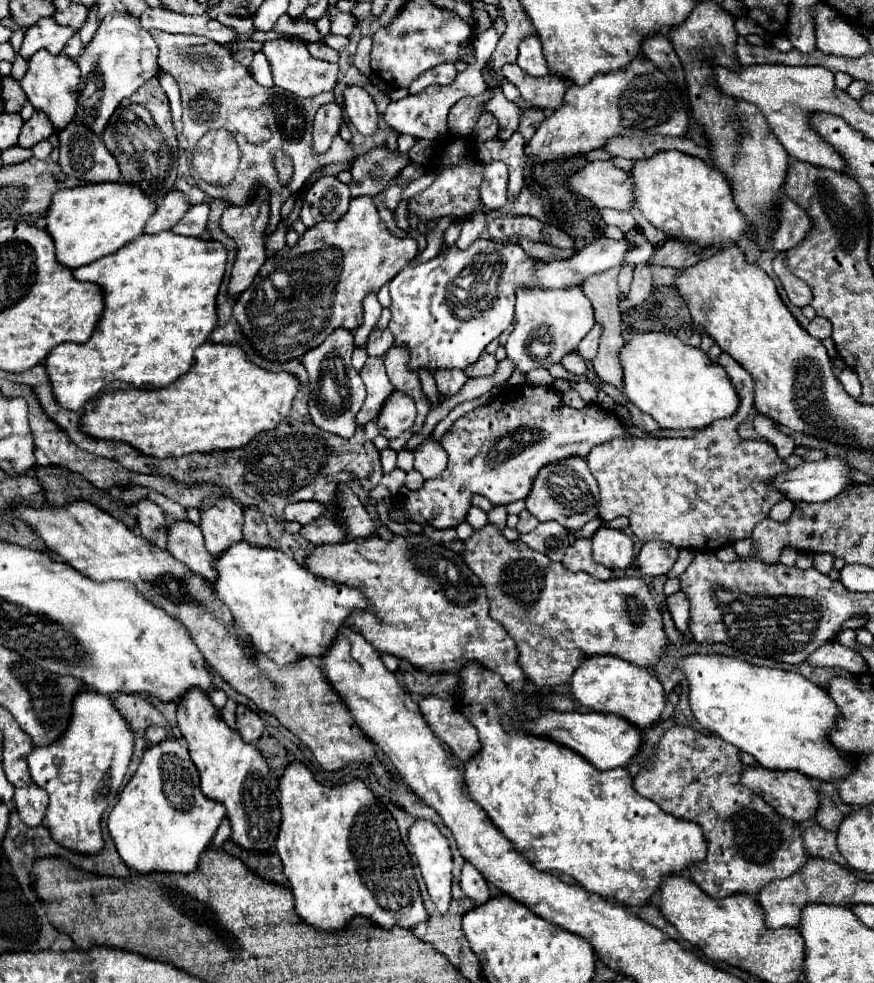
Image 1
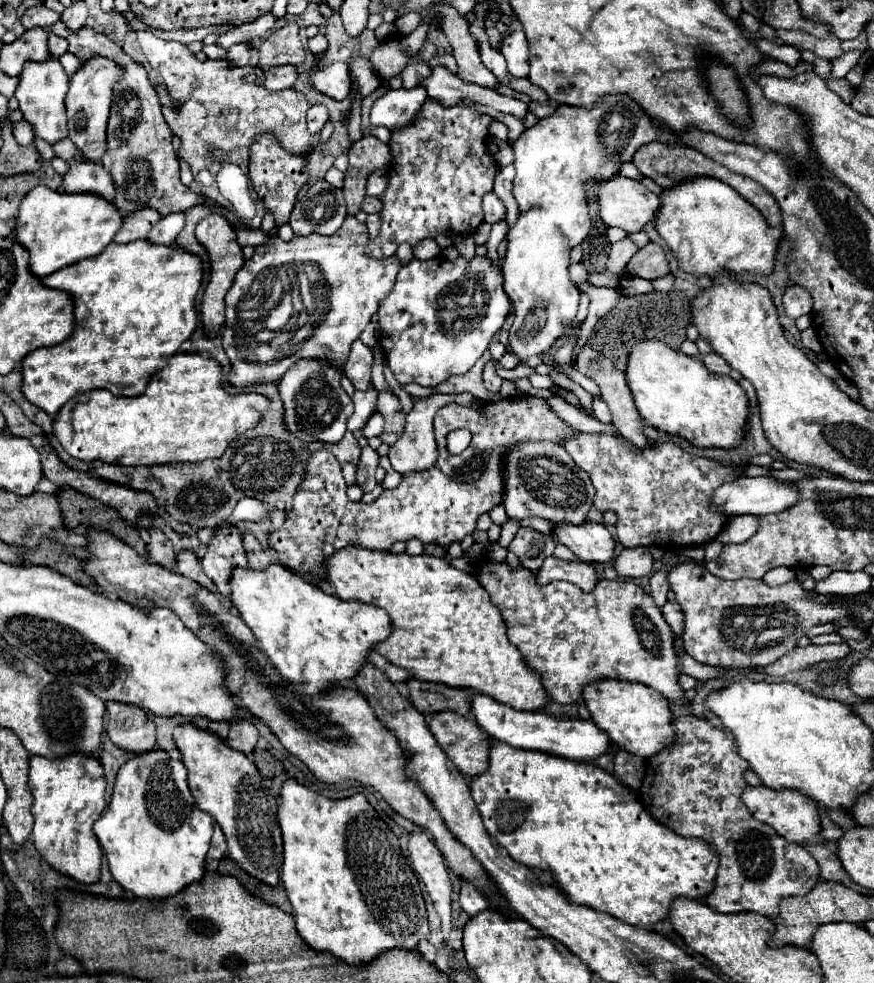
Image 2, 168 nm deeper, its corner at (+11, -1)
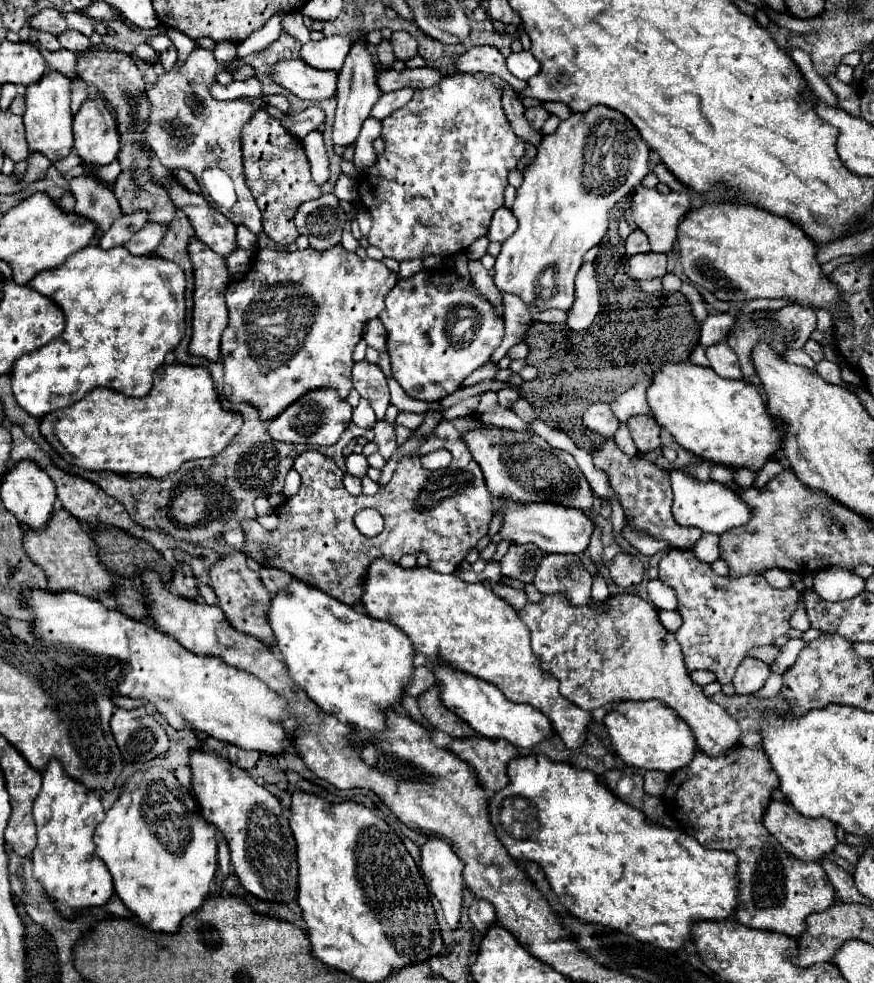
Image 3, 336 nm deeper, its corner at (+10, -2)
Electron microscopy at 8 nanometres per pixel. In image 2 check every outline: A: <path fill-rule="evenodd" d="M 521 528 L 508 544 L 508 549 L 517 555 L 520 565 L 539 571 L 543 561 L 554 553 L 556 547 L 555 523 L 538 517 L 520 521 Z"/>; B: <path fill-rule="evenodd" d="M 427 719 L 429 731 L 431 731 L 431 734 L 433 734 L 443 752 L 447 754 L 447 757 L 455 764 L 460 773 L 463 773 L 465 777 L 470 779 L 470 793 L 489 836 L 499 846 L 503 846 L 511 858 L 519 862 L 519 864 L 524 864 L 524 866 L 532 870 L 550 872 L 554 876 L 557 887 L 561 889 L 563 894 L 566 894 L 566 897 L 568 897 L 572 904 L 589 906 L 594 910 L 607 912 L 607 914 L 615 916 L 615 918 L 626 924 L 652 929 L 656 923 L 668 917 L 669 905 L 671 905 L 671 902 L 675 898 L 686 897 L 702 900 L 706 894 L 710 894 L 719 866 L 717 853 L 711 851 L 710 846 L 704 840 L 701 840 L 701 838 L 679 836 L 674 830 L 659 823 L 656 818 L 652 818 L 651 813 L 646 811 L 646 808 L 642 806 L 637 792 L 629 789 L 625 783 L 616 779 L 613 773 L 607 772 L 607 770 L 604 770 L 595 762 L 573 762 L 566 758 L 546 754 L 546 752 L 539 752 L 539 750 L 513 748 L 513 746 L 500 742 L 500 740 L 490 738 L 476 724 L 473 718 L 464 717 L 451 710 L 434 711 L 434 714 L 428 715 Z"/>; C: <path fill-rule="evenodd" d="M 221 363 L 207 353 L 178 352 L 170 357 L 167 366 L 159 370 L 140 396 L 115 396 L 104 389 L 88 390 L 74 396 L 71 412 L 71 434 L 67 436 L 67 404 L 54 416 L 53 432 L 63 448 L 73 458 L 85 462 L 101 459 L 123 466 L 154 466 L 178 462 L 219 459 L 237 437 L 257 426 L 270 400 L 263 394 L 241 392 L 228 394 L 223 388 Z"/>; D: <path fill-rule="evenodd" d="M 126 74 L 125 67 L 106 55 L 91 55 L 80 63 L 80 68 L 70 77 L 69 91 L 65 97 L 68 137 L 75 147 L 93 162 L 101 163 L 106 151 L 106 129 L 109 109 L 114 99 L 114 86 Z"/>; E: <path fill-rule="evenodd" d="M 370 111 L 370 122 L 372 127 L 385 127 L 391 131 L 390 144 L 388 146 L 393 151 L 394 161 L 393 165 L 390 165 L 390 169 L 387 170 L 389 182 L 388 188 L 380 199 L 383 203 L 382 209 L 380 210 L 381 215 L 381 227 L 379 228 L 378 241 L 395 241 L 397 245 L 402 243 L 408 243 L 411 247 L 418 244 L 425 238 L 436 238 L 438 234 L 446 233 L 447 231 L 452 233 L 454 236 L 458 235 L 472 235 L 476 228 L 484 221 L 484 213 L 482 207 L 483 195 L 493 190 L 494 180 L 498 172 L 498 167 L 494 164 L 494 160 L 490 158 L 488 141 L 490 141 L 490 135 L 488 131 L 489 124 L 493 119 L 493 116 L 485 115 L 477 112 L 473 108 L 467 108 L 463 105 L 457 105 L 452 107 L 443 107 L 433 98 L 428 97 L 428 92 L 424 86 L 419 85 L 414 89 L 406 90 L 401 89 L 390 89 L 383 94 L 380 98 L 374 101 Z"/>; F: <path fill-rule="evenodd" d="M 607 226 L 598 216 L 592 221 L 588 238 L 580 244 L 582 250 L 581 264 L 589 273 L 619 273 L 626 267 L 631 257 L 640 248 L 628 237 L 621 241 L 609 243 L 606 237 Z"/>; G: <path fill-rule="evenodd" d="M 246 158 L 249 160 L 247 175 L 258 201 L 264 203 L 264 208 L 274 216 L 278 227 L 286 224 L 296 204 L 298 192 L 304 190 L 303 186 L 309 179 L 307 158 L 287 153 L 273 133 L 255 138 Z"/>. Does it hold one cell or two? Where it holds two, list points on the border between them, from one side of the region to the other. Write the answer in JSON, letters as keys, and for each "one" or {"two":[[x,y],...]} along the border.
{"A":{"two":[[522,527],[532,527],[542,533],[551,535],[555,539]]},"B":{"two":[[490,738],[486,769],[469,778]]},"C":"one","D":"one","E":{"two":[[428,97],[422,106],[420,114],[412,124],[391,131]]},"F":{"two":[[610,243],[606,260],[603,263],[603,271]]},"G":"one"}

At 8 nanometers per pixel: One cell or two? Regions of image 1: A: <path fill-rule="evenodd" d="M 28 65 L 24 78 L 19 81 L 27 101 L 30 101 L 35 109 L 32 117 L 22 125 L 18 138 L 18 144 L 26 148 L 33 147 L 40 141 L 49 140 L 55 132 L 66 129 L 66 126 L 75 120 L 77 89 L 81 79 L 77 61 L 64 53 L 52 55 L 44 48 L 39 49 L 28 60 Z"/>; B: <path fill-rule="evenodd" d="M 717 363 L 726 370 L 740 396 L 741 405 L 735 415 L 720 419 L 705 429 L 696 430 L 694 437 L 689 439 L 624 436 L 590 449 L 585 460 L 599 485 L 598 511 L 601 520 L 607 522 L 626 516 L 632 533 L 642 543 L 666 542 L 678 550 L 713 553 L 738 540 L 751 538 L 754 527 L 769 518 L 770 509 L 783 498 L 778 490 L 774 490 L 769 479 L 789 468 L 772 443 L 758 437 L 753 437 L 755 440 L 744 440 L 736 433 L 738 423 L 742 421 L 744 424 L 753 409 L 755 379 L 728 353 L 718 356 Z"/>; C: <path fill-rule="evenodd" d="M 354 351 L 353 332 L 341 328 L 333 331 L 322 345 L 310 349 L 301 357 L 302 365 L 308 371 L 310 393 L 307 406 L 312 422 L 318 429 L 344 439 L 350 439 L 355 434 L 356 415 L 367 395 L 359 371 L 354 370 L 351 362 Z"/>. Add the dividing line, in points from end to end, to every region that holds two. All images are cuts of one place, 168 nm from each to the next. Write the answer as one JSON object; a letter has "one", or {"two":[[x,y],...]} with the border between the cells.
{"A":{"two":[[35,110],[40,110],[47,117],[55,131]]},"B":"one","C":"one"}

